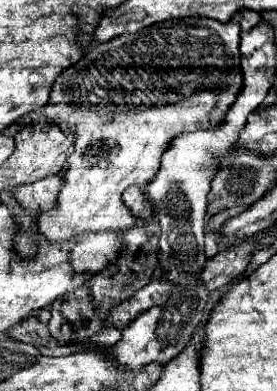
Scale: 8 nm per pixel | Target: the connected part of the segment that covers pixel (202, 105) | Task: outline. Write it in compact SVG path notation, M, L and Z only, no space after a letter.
M191 18L183 20L183 28L177 28L175 34L121 34L89 48L89 54L81 62L63 70L53 84L49 104L43 112L65 132L75 132L77 140L75 152L69 156L63 170L65 184L59 194L57 208L37 216L39 232L45 232L51 240L63 240L89 230L129 230L137 226L139 220L121 200L123 190L131 184L149 184L149 178L157 174L157 166L161 164L161 154L169 144L169 138L175 138L179 132L213 128L221 118L225 118L225 110L229 110L233 98L237 98L237 90L241 90L241 72L235 70L235 66L217 64L235 64L235 60L239 60L239 34L241 28L233 20L223 24L207 18Z

